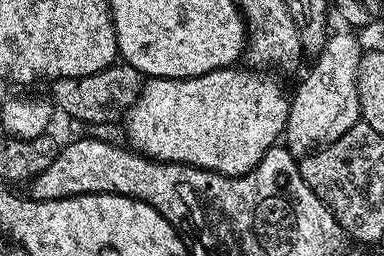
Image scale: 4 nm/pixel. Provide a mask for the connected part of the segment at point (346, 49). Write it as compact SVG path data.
M338 32L327 35L326 45L317 53L314 65L310 73L298 84L298 89L293 89L290 96L290 113L284 133L284 147L296 158L309 156L311 152L317 152L319 148L326 148L332 142L336 142L352 126L360 122L362 111L360 110L360 94L358 93L358 71L360 70L360 58L364 51L364 45L353 36L355 33Z

